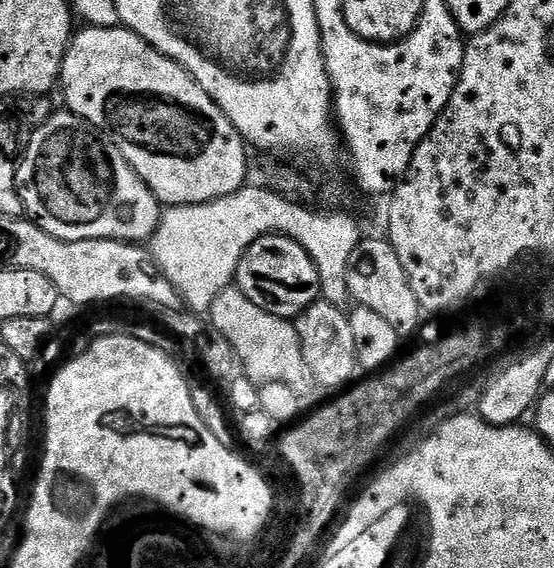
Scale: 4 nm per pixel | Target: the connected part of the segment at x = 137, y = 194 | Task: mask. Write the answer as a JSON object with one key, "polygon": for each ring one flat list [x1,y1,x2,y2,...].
{"polygon":[[69,111,54,112,31,133,34,134,26,145,26,154,16,165,16,184,23,210,41,229,61,241,100,239,146,243,153,238,164,212,163,206,126,162,114,141,105,137,96,126,89,125,83,117]]}

